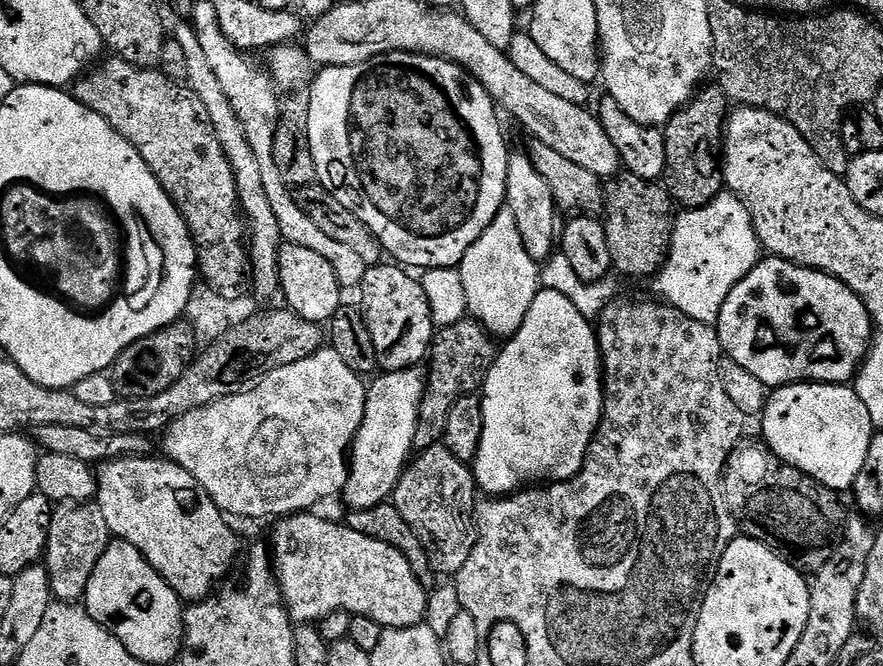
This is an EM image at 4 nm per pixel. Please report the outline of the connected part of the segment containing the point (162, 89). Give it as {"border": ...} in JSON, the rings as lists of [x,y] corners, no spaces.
{"border":[[[112,56],[109,60],[102,61],[74,88],[74,92],[85,104],[112,121],[143,152],[144,160],[152,167],[161,184],[168,189],[177,208],[188,222],[188,229],[196,241],[200,255],[199,275],[215,289],[236,288],[250,276],[250,245],[246,239],[246,220],[242,215],[242,192],[238,187],[238,175],[227,154],[223,152],[212,124],[209,105],[206,102],[204,105],[203,98],[190,85],[175,80],[170,73],[163,72],[168,70],[160,68],[143,68],[132,60]]]}

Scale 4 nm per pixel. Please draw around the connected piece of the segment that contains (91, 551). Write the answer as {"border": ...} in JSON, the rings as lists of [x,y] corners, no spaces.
{"border":[[[63,500],[52,509],[48,542],[43,549],[51,584],[51,595],[62,602],[78,602],[84,597],[90,574],[110,540],[110,529],[99,503]]]}

